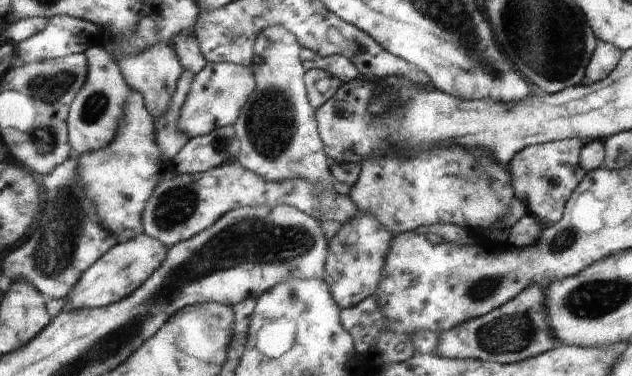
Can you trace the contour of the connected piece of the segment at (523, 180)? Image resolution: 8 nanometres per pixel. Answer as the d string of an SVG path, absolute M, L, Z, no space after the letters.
M578 139L532 145L520 151L507 165L511 170L514 192L519 202L524 204L525 207L527 207L527 213L537 218L539 222L551 222L551 224L555 225L565 214L566 204L570 201L573 193L578 189L578 185L581 183L581 176L585 176L585 174L577 174L577 178L575 178L575 164L577 164L577 170L579 170L579 150L583 148L583 142Z

